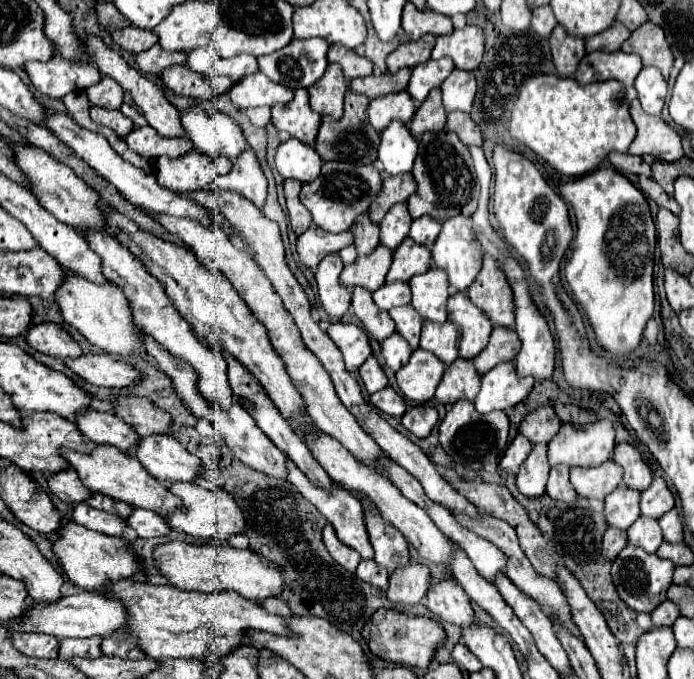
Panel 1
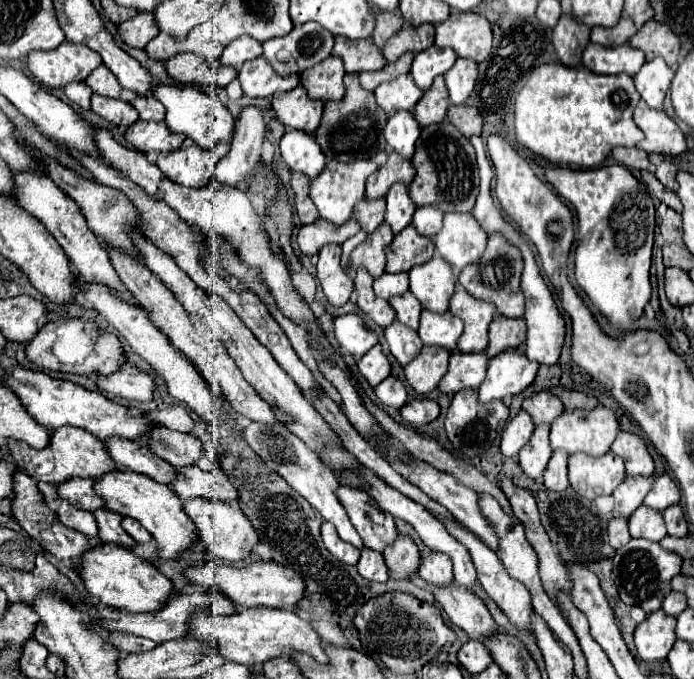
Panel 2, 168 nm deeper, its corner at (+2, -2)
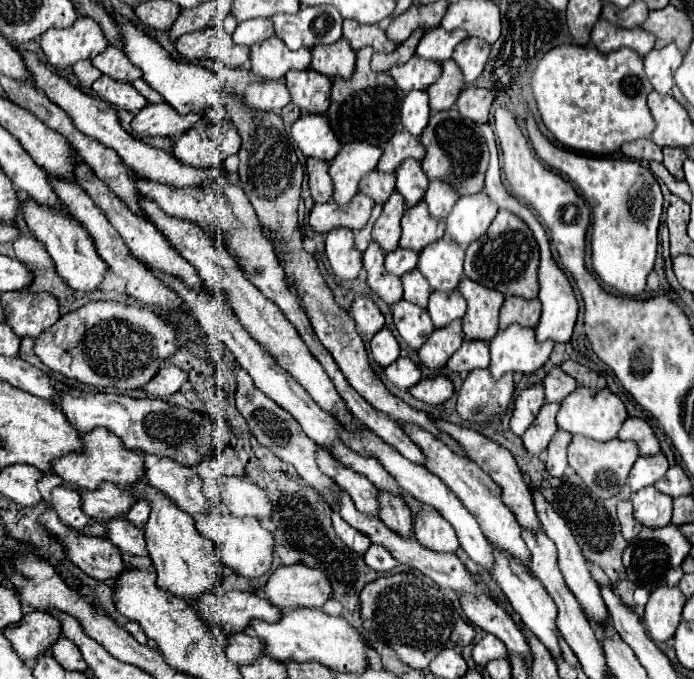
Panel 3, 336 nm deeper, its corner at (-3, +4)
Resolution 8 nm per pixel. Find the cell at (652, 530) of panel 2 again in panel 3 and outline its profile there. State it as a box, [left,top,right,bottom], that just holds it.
[632,487,672,527]

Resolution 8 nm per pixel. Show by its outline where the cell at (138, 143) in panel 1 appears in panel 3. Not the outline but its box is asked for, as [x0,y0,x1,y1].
[132,103,200,137]

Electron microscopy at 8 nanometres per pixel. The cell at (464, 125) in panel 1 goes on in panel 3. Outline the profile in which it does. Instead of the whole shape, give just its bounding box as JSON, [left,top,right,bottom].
[456,85,494,123]

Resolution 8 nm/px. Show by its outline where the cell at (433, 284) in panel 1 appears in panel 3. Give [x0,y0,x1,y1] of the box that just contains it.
[418,239,464,291]

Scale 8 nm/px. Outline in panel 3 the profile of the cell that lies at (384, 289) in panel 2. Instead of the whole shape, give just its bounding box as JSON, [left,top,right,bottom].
[386,249,418,277]

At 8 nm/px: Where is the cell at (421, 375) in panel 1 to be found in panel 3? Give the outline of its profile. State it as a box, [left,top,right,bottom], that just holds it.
[418,319,464,371]

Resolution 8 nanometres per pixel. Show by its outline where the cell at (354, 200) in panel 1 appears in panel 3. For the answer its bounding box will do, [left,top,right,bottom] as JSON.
[330,143,382,205]

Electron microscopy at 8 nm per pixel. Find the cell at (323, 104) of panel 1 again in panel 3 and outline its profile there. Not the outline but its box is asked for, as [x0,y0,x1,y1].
[312,37,356,79]

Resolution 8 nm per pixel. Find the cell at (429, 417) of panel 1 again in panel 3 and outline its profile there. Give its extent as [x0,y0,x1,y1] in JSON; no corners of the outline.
[410,375,454,405]

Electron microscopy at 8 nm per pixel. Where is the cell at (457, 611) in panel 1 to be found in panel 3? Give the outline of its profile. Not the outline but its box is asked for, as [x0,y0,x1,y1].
[414,507,460,553]

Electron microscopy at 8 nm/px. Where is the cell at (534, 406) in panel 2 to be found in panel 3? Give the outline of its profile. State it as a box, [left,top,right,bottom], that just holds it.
[544,367,576,403]

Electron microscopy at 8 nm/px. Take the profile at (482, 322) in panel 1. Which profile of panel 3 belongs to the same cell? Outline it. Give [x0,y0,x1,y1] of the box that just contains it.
[460,279,504,341]

